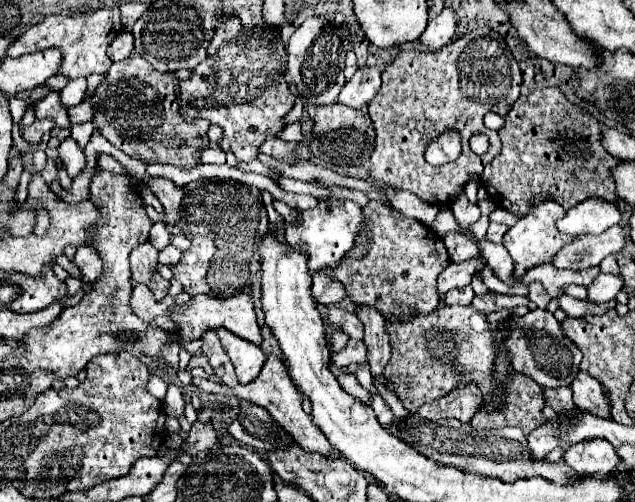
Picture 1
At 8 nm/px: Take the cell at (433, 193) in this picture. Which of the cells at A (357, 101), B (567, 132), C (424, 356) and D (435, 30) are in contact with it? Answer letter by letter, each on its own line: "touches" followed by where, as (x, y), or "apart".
A: touches (378, 89)
B: touches (496, 155)
C: apart
D: touches (440, 47)

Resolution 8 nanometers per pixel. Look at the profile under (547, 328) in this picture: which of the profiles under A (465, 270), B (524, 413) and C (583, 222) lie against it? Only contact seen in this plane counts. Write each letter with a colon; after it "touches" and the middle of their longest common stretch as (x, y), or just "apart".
A: apart
B: touches (529, 377)
C: apart

